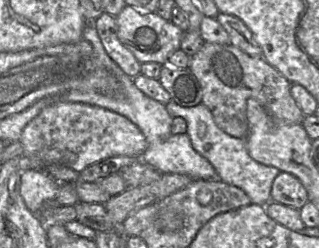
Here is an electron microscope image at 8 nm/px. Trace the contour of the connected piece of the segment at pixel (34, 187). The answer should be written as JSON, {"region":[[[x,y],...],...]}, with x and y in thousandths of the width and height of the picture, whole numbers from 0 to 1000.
{"region":[[[85,681],[69,694],[63,782],[82,835],[107,863],[125,855],[135,819],[176,802],[188,738],[135,681]]]}

